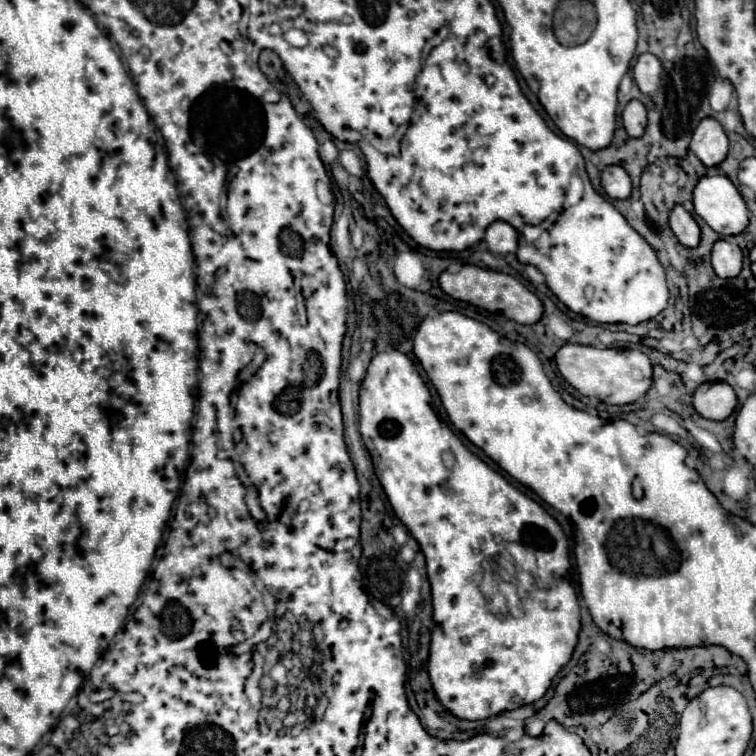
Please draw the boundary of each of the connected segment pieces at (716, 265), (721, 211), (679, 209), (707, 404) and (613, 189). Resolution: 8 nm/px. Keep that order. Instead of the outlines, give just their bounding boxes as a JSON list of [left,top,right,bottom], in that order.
[[711,239,743,279],[693,177,749,237],[669,205,701,247],[693,383,737,421],[601,165,631,199]]

